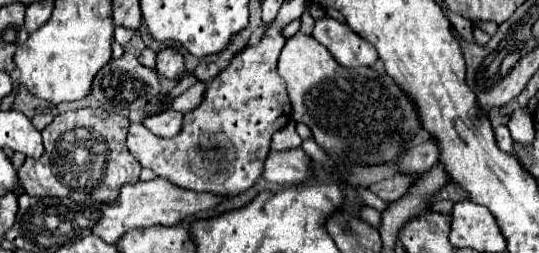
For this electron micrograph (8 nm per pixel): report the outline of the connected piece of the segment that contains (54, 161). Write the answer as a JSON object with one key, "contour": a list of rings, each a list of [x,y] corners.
{"contour":[[[94,107],[56,115],[42,131],[44,155],[40,159],[28,157],[18,171],[26,193],[32,197],[68,197],[74,201],[114,201],[122,185],[138,183],[142,169],[126,147],[128,127],[128,117]]]}

